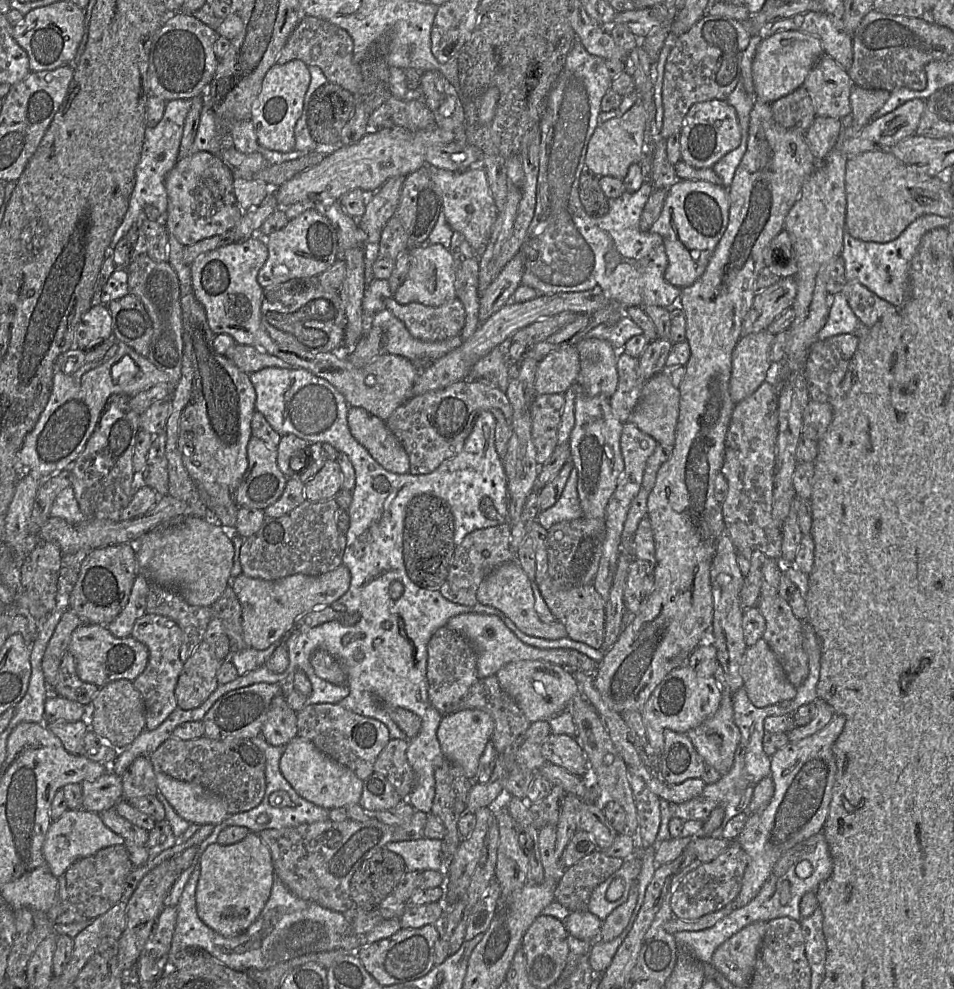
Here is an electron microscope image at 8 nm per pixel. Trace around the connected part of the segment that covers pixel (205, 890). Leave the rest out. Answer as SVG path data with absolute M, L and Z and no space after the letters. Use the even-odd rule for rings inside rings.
M254 832L233 844L215 842L201 854L199 867L195 900L200 919L223 936L245 931L260 915L271 891L274 868L267 845Z

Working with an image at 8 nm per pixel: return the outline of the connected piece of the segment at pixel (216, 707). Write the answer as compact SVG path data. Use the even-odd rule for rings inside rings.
M255 683L224 694L205 714L202 720L204 726L203 736L214 740L230 737L254 738L262 731L271 701L279 694L286 694L286 687L288 686L276 683Z

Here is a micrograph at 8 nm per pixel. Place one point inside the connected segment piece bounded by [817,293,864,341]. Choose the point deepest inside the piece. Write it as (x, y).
(841, 320)

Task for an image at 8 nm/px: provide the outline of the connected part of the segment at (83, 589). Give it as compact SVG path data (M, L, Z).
M121 543L95 548L84 558L78 579L66 598L66 607L81 617L85 624L107 626L126 606L133 583L139 574L134 543Z

